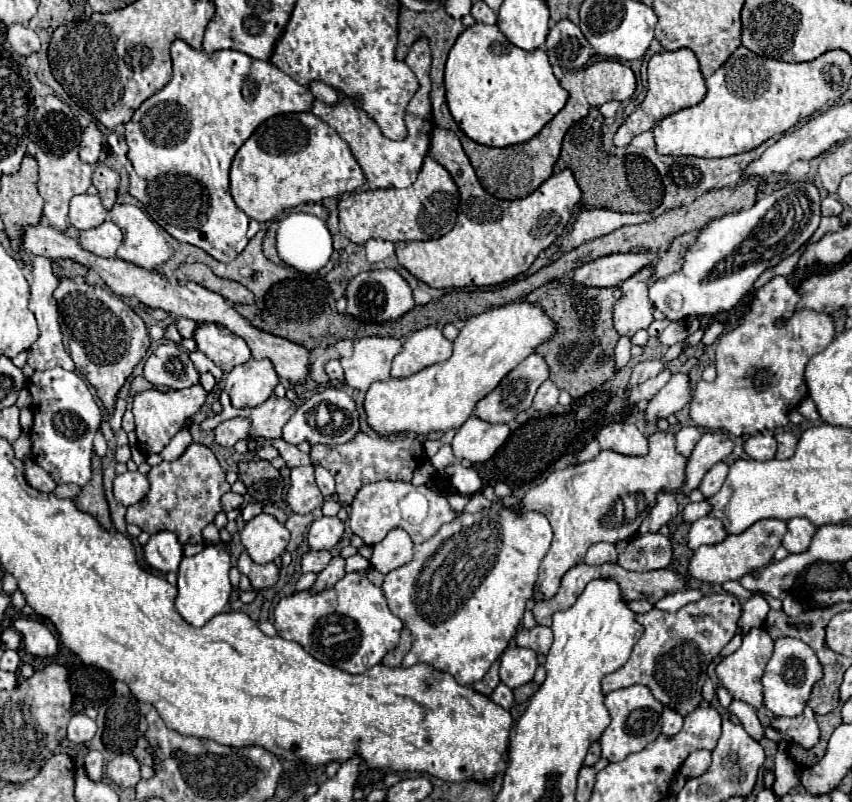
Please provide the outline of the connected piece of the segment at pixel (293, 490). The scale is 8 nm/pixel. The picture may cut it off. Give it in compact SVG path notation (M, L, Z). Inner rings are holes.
M313 465L295 467L291 469L291 485L287 493L287 505L293 513L307 515L313 509L321 507L325 497L321 495L315 477L313 477Z

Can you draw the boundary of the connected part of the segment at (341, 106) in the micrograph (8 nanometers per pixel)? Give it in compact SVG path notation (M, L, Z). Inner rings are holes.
M425 37L419 39L417 43L413 43L413 47L409 49L405 61L413 69L417 79L421 81L421 87L417 89L417 93L409 101L407 115L405 115L405 123L407 123L409 135L403 141L389 141L387 137L383 137L383 133L379 131L375 121L369 119L365 111L359 111L353 105L351 99L343 99L333 107L329 107L329 105L325 105L321 101L313 103L313 115L323 119L327 125L331 125L339 133L339 137L351 147L353 157L357 159L357 163L361 165L361 169L365 173L369 189L389 189L389 187L409 187L409 185L413 185L417 175L419 175L419 169L423 165L423 159L425 159L425 155L429 151L429 133L431 133L431 127L433 127L431 101L429 101L429 91L431 91L431 81L429 81L431 51L429 51L429 43L427 43Z

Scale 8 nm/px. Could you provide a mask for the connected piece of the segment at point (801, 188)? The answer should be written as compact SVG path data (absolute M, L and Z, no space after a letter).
M795 181L757 201L751 209L711 221L689 247L683 269L649 287L651 303L669 321L735 309L763 271L793 255L815 233L821 219L819 207L819 187L811 181Z

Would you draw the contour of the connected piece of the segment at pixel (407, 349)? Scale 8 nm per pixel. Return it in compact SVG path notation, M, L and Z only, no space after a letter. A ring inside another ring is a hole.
M425 327L415 331L403 345L403 351L393 359L391 377L411 377L413 373L441 363L451 357L451 343L437 327Z

